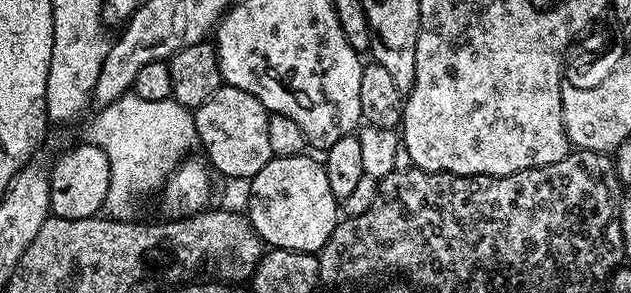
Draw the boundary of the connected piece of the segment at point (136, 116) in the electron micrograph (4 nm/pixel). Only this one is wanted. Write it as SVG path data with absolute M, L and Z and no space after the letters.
M135 92L123 94L117 102L111 102L109 106L99 111L100 115L88 126L87 141L97 146L110 160L110 188L106 192L104 210L111 217L120 220L124 214L140 198L143 190L159 191L167 182L168 177L176 171L176 167L189 157L192 145L197 145L196 120L193 111L187 106L178 104L175 100L167 102L155 102L154 100L142 100Z

